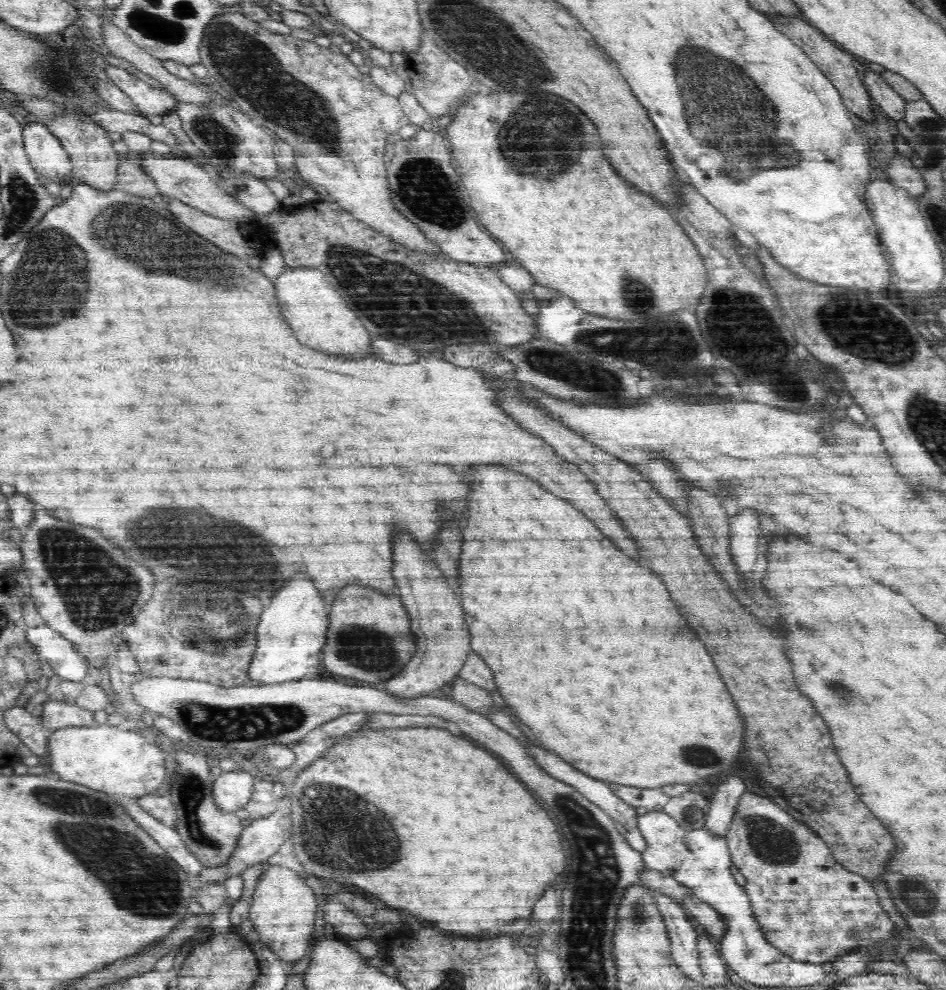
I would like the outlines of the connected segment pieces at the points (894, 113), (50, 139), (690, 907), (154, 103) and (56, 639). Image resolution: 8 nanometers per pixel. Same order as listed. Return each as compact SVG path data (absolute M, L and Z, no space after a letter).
M871 70L865 72L863 83L867 87L867 92L873 102L876 104L881 113L886 114L890 119L896 122L905 120L905 106L907 100L904 100L886 81L882 80L880 74Z
M29 118L28 125L22 130L22 144L29 163L38 171L42 179L50 181L50 178L61 182L72 180L71 158L68 151L63 147L60 139L49 129L51 122L44 122L39 118Z
M698 897L685 898L682 905L686 907L687 913L692 916L703 934L716 942L724 940L727 930L730 929L727 918L721 912Z
M109 64L103 70L108 80L130 100L132 112L149 117L176 110L177 98L170 91L155 88L118 66Z
M46 624L30 627L25 631L25 637L58 678L78 682L89 674L90 662L71 640L57 630Z

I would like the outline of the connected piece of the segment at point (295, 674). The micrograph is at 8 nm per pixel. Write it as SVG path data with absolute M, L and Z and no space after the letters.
M292 574L265 603L257 624L257 649L252 659L251 680L274 684L288 680L320 678L321 650L327 641L331 608L308 574Z

